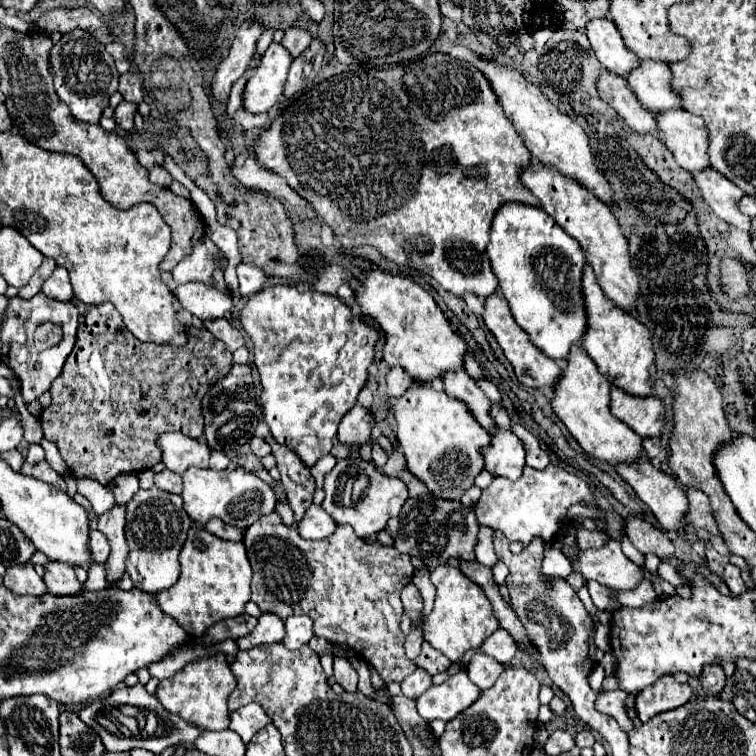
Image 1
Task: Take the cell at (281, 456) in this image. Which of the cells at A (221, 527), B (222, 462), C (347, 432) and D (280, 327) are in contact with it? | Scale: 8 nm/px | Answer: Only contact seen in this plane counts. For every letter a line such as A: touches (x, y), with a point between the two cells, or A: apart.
A: apart
B: apart
C: apart
D: touches (291, 451)

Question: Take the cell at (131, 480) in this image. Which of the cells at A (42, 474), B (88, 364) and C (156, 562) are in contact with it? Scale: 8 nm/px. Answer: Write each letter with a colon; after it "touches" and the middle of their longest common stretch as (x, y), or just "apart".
A: apart
B: touches (121, 473)
C: touches (132, 497)

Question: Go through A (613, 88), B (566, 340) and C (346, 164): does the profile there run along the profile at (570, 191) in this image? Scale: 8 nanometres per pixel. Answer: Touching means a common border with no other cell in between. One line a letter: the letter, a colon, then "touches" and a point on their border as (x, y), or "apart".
A: apart
B: touches (566, 232)
C: touches (527, 187)

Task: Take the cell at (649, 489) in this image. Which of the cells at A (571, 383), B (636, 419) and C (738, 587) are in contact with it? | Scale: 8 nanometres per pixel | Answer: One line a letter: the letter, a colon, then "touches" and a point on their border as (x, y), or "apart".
A: touches (628, 463)
B: apart
C: apart

